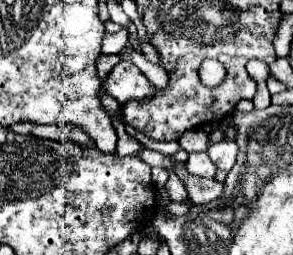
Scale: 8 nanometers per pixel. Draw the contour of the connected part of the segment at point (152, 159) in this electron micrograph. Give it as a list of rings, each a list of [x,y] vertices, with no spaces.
[[[145,148],[139,156],[141,156],[149,166],[161,166],[161,168],[173,166],[173,158],[171,158],[171,156],[163,156],[163,154],[159,154],[159,152],[155,152],[155,150],[149,150],[149,148]]]

